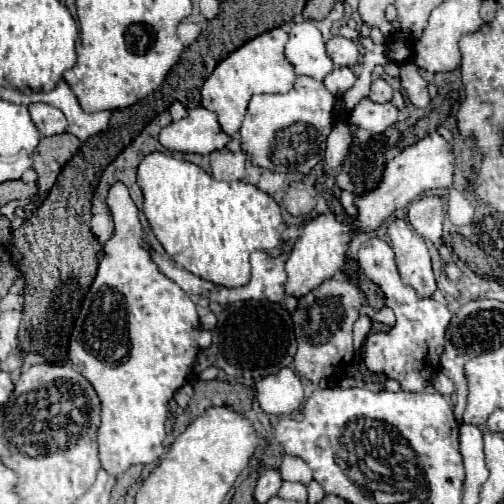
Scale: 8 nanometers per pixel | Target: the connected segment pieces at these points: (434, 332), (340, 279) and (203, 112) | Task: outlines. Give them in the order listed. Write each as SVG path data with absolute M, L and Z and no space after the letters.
M378 237L362 243L358 251L358 265L370 281L380 285L386 295L386 305L396 315L396 325L388 333L370 335L364 343L364 363L370 371L384 373L396 379L404 391L420 391L430 383L430 377L438 371L438 359L444 349L444 331L450 323L450 311L444 303L434 299L420 299L412 287L404 285L392 255L392 247Z
M342 271L332 279L326 279L314 287L308 295L298 299L298 307L292 313L294 335L298 341L298 353L294 357L294 369L308 381L318 383L324 377L342 373L352 363L352 325L360 317L362 295L360 287L352 283Z
M204 107L190 109L182 121L174 121L160 131L162 147L178 153L208 155L216 149L224 149L228 139L216 115Z

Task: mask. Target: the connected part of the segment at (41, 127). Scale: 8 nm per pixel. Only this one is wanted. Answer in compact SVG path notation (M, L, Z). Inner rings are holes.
M32 103L28 109L30 109L30 117L32 117L36 129L42 133L42 137L66 133L68 123L64 119L64 113L58 111L56 107L46 105L46 103Z

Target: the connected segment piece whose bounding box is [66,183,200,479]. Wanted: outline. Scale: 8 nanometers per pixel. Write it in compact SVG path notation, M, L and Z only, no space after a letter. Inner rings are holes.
M122 183L110 187L108 207L116 231L104 245L106 255L100 259L96 279L74 321L66 359L84 373L100 395L100 461L110 477L120 479L132 465L156 465L164 455L168 401L192 371L200 321L192 299L156 271L144 249L138 209Z

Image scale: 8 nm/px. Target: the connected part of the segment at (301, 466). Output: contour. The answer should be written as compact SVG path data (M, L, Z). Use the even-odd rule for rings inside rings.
M284 455L280 475L282 475L284 481L292 481L292 483L308 485L312 481L310 467L302 459L296 459L296 457L290 457L290 455Z

